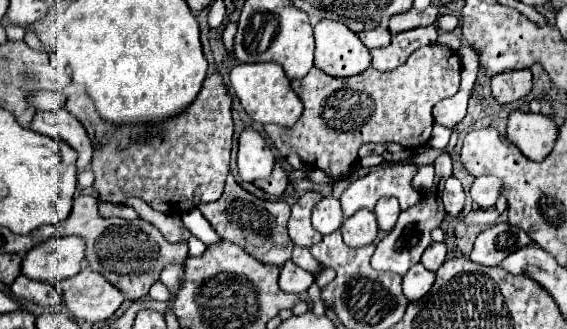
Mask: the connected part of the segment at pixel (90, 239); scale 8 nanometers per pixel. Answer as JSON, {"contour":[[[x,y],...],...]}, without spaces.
{"contour":[[[81,194],[73,200],[73,210],[67,220],[55,226],[55,236],[75,234],[85,240],[85,260],[93,272],[103,274],[115,288],[119,288],[127,300],[139,300],[149,294],[149,288],[159,280],[161,270],[167,264],[183,264],[189,256],[187,242],[171,244],[163,234],[147,220],[121,220],[121,218],[103,218],[97,212],[97,198]]]}

